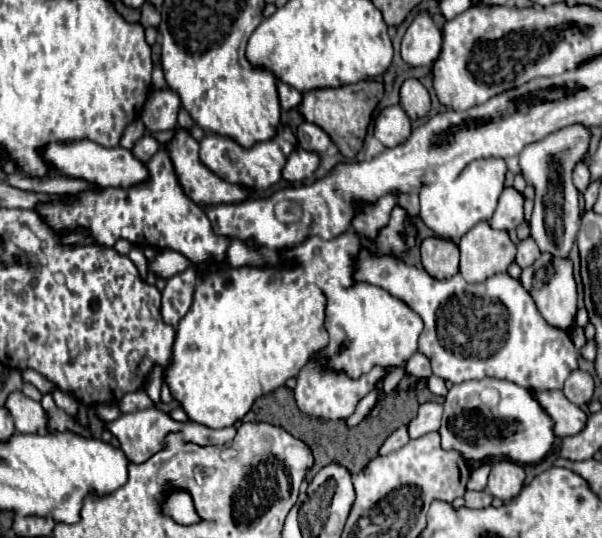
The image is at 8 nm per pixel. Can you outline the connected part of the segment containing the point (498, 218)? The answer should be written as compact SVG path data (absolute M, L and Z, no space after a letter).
M504 187L498 207L490 217L492 229L516 229L524 221L524 197L514 187Z

